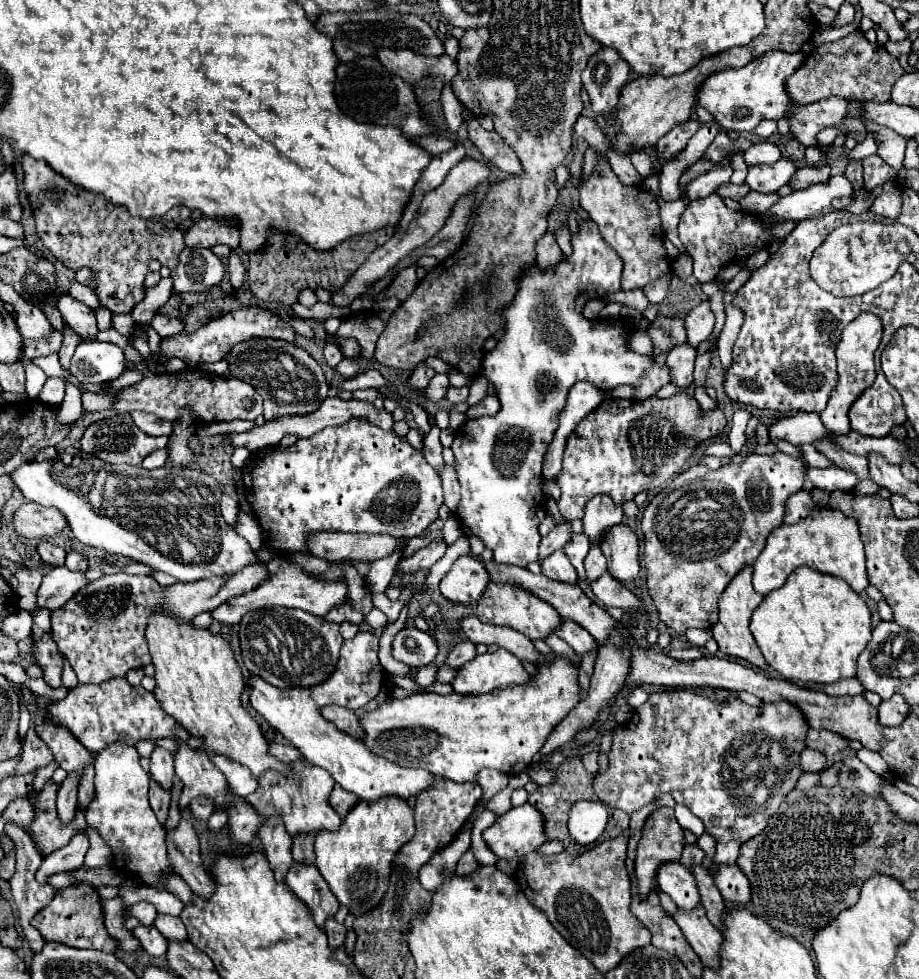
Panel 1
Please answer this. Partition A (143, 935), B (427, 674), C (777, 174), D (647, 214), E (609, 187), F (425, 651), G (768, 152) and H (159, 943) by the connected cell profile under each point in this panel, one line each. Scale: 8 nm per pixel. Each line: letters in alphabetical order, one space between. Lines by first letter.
A H
B
C
D E
F
G

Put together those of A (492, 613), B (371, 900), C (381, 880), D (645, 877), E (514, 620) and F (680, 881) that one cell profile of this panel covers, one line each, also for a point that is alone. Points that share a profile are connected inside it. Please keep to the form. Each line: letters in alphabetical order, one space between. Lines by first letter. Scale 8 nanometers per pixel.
A E
B C
D
F

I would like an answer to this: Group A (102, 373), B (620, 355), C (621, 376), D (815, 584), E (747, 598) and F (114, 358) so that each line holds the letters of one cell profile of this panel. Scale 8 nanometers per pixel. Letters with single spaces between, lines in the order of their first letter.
A F
B C
D
E

